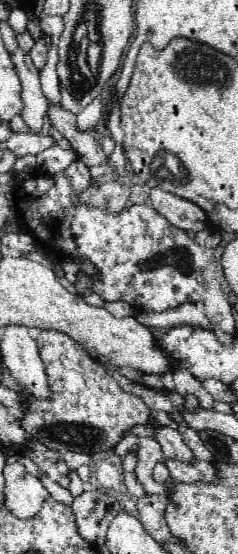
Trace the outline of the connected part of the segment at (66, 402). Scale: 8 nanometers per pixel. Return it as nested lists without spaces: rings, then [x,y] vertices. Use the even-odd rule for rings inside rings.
[[[42,330],[38,336],[38,350],[48,374],[50,396],[40,400],[22,388],[18,390],[24,400],[24,412],[18,420],[26,432],[26,438],[38,440],[56,452],[84,452],[94,456],[98,452],[114,450],[134,426],[144,424],[154,430],[154,440],[160,444],[164,458],[186,462],[194,458],[190,448],[182,442],[180,430],[158,426],[144,400],[136,394],[120,390],[118,382],[104,370],[104,366],[92,360],[76,340],[68,338],[64,332]]]

